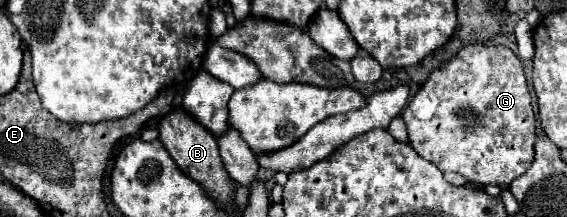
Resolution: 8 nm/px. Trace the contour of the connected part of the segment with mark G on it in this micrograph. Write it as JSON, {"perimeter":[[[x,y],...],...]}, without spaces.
{"perimeter":[[[464,46],[444,68],[430,74],[428,82],[404,108],[402,120],[408,126],[412,148],[422,158],[440,170],[462,174],[470,184],[494,184],[508,188],[514,178],[522,176],[532,166],[530,162],[534,160],[536,118],[530,104],[530,92],[520,58],[506,46]]]}

